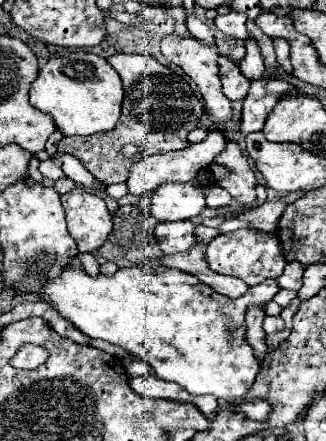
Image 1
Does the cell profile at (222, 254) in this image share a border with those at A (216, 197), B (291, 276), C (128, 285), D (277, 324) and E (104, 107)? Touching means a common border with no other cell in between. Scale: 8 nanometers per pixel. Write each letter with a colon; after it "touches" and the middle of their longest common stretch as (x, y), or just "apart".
A: apart
B: touches (283, 270)
C: touches (262, 280)
D: apart
E: apart

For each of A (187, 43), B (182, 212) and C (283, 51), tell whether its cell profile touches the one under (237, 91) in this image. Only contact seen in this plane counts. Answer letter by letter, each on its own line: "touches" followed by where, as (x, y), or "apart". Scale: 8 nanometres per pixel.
A: touches (220, 80)
B: apart
C: apart

